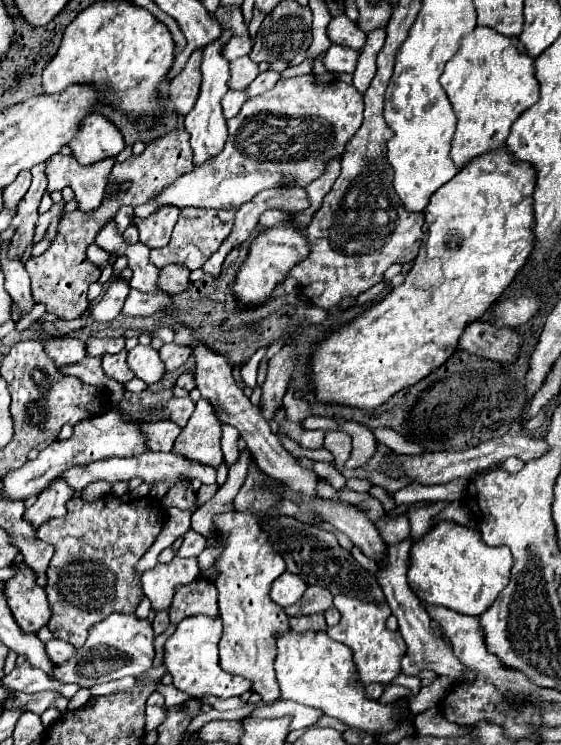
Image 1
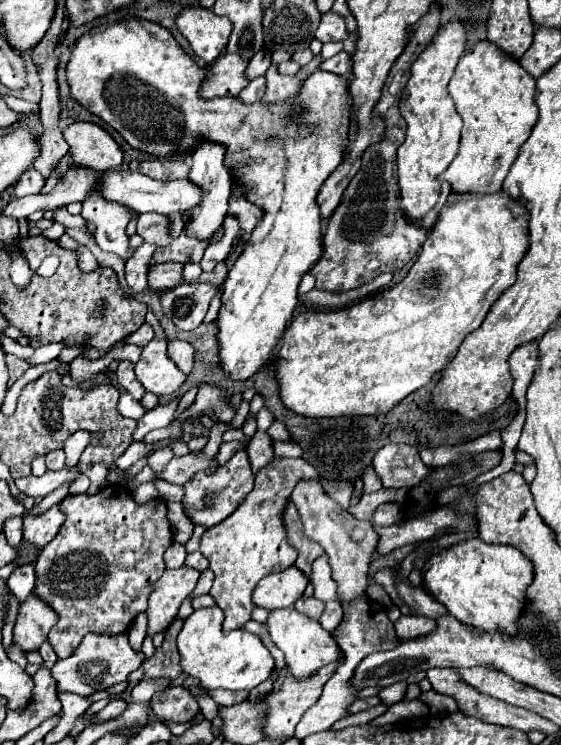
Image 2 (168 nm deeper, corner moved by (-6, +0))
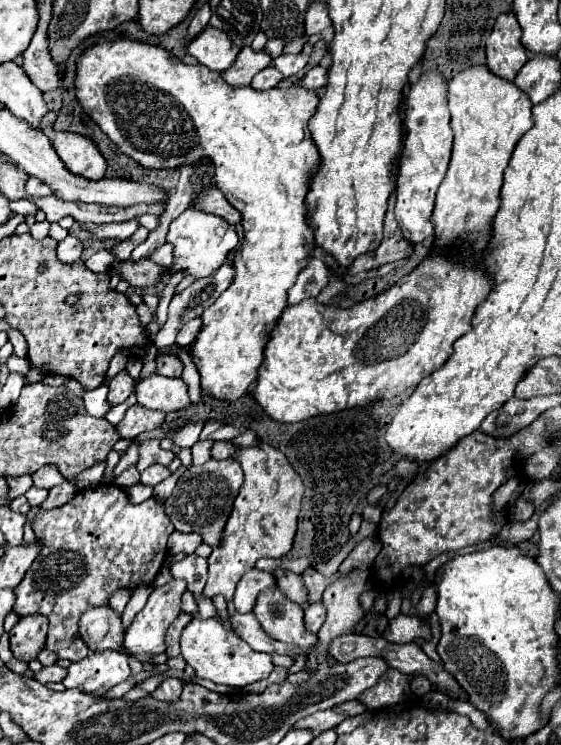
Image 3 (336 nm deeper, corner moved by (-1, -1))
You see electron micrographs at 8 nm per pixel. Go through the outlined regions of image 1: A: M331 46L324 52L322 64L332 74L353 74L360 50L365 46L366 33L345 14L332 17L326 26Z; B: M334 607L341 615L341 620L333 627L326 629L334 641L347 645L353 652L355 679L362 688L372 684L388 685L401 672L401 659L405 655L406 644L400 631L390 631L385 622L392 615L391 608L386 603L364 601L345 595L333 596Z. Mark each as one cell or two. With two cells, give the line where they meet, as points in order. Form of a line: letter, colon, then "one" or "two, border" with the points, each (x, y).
A: two, border (332, 44), (350, 46), (359, 51)
B: one

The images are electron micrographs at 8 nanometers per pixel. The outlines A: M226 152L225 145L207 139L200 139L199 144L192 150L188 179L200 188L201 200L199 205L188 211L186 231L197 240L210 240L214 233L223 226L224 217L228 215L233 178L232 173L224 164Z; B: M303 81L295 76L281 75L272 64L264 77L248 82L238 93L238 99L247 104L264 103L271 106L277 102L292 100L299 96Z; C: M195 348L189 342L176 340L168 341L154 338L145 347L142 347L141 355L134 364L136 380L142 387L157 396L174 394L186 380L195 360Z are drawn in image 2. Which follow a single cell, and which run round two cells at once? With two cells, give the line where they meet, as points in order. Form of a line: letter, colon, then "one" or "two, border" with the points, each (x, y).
A: one
B: two, border (266, 76), (265, 90), (260, 101)
C: two, border (168, 341), (167, 355), (186, 374)

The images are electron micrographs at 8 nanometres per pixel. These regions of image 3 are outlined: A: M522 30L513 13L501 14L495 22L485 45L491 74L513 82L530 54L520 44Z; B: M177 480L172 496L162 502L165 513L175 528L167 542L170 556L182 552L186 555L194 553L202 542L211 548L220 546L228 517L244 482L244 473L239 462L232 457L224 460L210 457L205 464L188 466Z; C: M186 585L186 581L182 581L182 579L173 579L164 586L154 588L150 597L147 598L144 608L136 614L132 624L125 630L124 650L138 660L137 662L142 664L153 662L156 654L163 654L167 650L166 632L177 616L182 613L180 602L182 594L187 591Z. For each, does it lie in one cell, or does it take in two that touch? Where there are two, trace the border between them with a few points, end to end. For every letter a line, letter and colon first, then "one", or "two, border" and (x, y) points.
A: one
B: two, border (175, 531), (184, 533), (194, 532), (202, 541)
C: one

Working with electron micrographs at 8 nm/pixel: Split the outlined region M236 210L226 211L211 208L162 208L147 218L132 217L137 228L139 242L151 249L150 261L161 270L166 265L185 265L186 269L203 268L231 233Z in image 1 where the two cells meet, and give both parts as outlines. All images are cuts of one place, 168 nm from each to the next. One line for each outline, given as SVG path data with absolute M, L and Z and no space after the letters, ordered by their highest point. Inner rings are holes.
M166 207L147 218L133 216L132 225L137 228L139 242L150 249L166 247L180 214L179 208Z
M184 208L173 228L171 239L166 247L154 248L150 252L150 261L161 270L166 265L185 265L186 269L203 268L203 264L214 255L219 246L231 233L236 210L226 211L211 208Z

